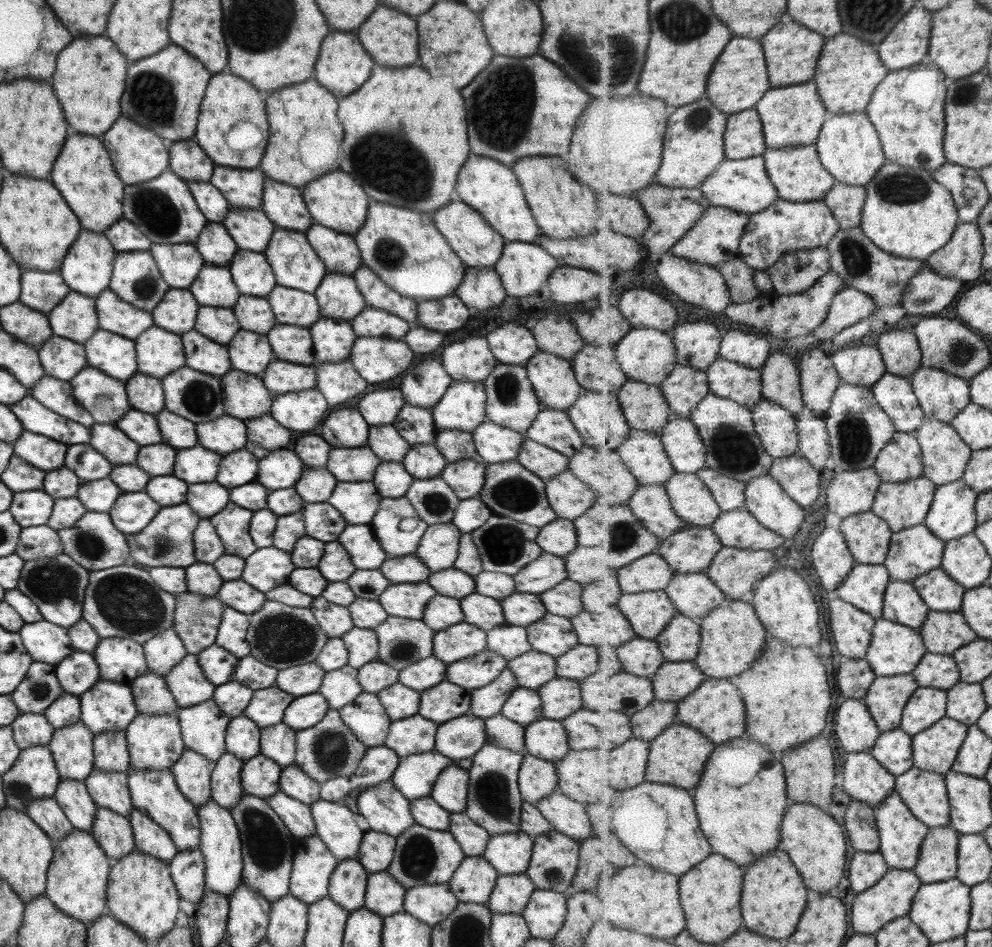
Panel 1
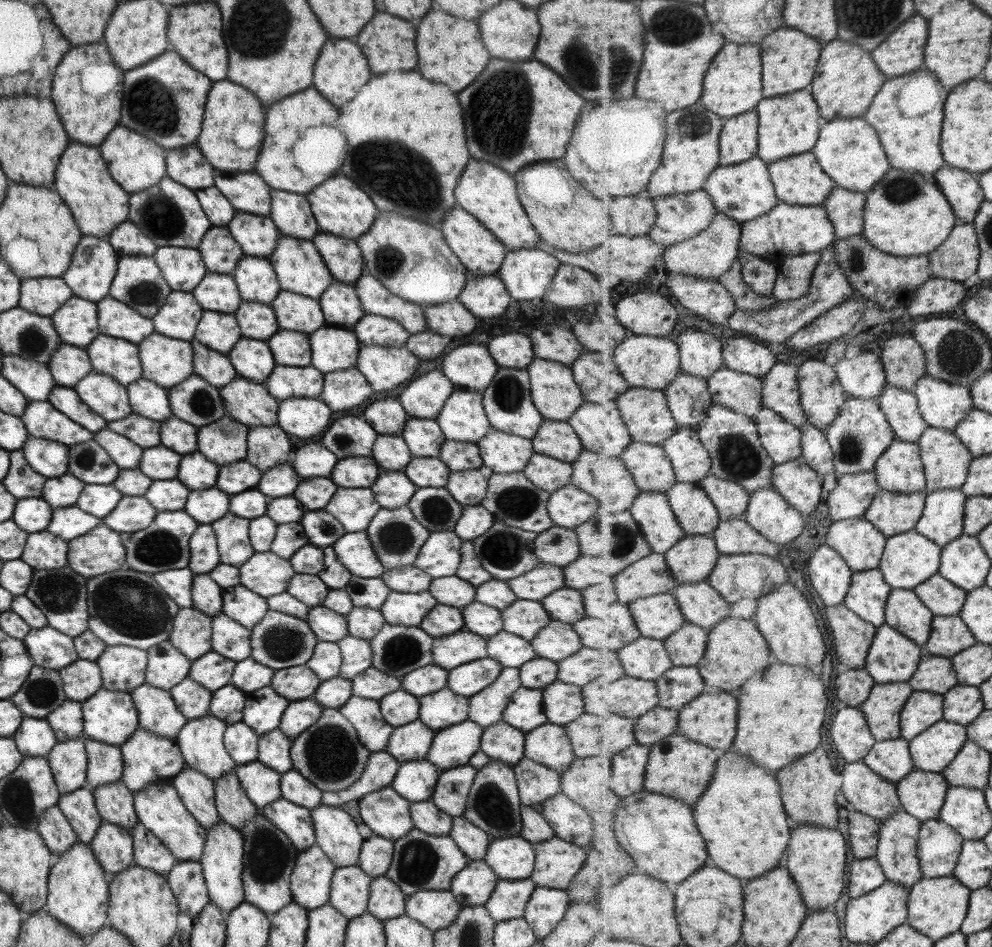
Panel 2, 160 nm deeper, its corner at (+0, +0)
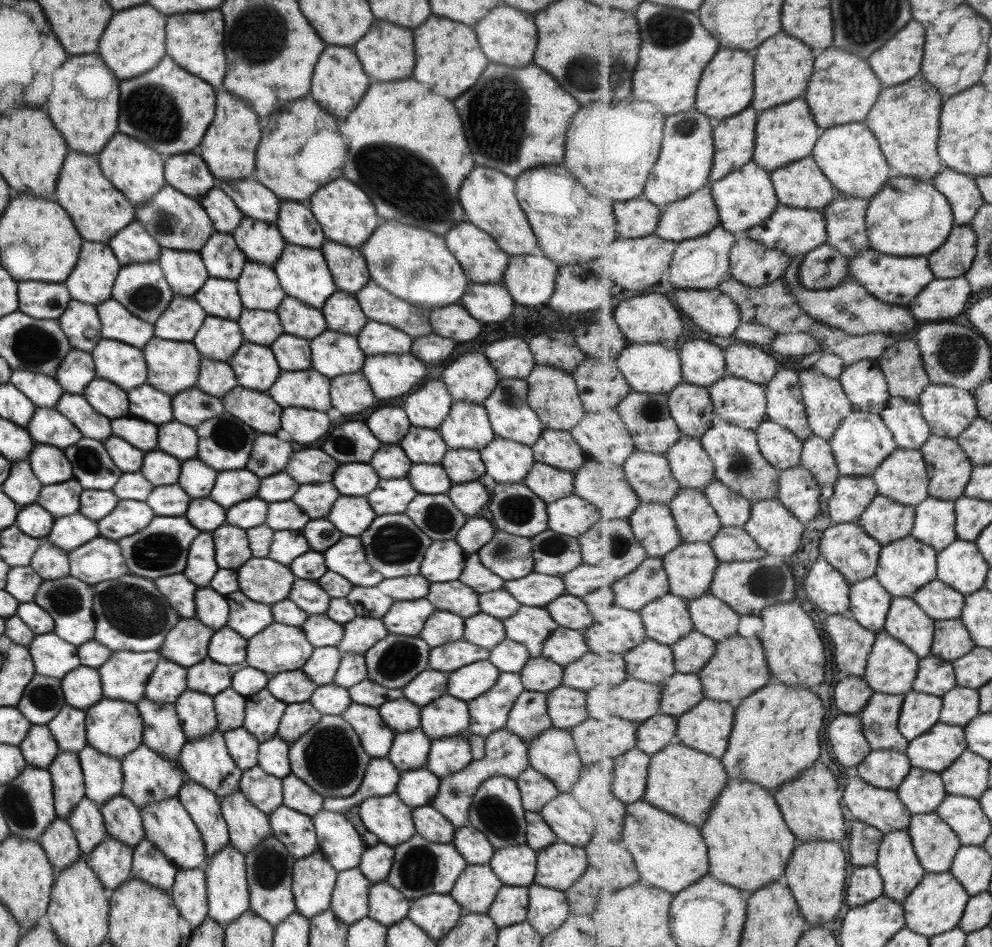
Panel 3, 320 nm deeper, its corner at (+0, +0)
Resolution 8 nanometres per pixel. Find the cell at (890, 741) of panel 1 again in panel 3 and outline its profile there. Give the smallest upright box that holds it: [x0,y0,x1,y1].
[856,750,914,790]

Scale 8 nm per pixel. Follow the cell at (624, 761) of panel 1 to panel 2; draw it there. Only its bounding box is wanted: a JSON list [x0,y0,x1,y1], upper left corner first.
[612,744,651,798]

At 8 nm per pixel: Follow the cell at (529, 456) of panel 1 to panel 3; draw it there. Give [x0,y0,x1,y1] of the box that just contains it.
[521,461,574,504]

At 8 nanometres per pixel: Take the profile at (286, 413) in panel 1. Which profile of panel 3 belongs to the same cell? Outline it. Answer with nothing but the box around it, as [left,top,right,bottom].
[280,406,330,444]

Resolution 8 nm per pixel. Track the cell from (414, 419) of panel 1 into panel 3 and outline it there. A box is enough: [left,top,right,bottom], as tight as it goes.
[398,426,447,464]

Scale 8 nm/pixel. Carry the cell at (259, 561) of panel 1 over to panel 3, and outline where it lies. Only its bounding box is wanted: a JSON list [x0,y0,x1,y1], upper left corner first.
[236,557,296,607]

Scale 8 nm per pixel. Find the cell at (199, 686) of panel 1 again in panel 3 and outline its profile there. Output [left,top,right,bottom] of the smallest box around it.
[174,690,217,742]

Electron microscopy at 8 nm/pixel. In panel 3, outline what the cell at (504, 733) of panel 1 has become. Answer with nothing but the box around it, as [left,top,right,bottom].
[430,729,528,829]

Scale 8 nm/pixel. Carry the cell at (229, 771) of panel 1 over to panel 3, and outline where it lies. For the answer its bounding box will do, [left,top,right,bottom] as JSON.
[220,789,271,854]

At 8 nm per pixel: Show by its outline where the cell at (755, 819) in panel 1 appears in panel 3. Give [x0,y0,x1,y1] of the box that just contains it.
[701,778,800,895]

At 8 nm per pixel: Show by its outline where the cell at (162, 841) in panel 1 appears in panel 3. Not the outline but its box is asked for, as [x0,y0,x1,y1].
[132,838,178,893]

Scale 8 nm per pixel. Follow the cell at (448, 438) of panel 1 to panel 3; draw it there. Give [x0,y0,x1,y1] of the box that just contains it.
[439,448,484,485]

